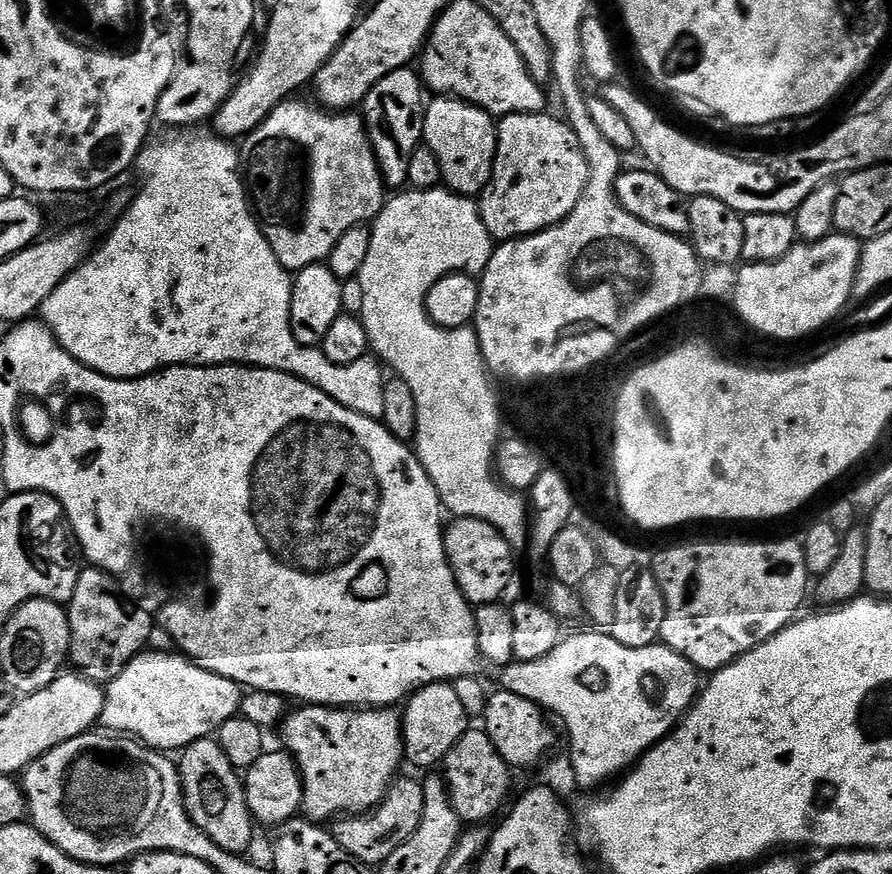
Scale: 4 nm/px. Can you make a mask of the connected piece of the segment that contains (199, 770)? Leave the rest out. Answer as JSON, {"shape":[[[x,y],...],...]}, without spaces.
{"shape":[[[212,738],[194,742],[179,753],[178,767],[180,789],[192,827],[202,830],[224,852],[247,853],[252,844],[252,811],[248,809],[241,773],[226,758],[219,743]]]}

